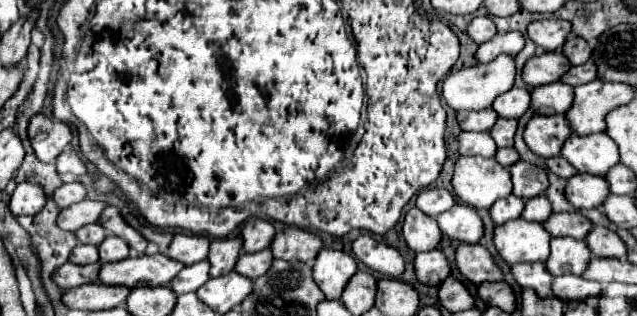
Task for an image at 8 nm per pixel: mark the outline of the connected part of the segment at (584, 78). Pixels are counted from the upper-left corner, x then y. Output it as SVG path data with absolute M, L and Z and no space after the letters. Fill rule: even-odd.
M585 62L581 66L573 66L567 74L563 74L563 82L565 84L571 84L571 86L581 86L581 84L587 84L587 82L593 82L597 78L595 74L595 62Z

